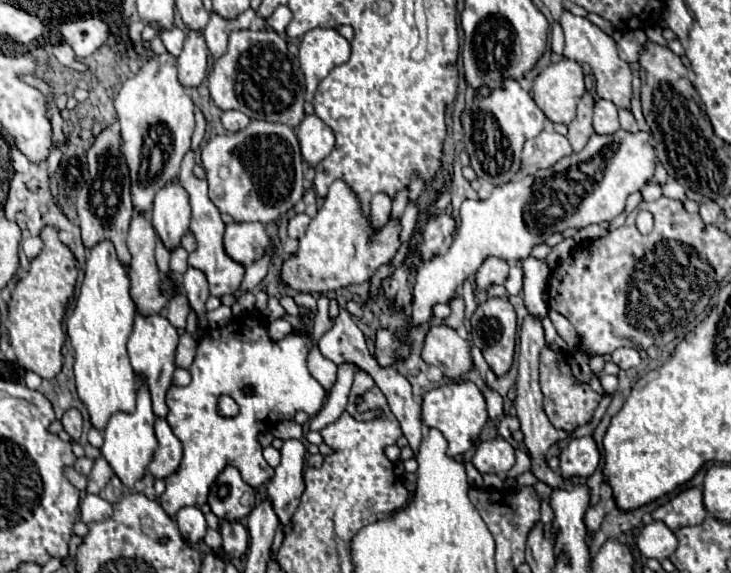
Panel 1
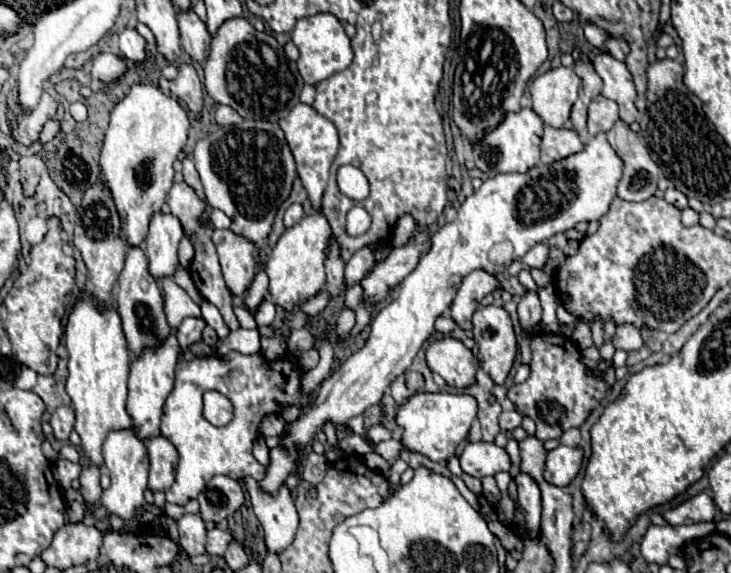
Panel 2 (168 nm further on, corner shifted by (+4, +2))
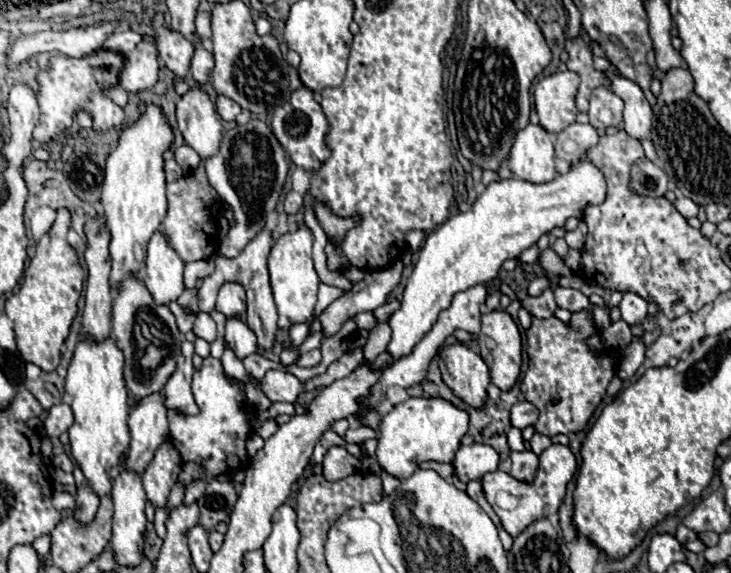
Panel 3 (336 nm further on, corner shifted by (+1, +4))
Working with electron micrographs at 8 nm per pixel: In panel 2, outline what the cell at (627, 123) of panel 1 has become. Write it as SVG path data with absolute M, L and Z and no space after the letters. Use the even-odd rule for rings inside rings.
M617 121L607 133L607 141L623 159L623 177L617 195L625 201L645 201L657 191L661 169L639 141L639 135L623 121Z

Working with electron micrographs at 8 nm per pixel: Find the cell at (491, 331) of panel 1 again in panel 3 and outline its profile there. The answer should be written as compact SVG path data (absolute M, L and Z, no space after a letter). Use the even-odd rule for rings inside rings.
M504 309L488 311L480 317L480 321L482 321L482 331L478 335L480 337L480 355L490 369L492 383L496 387L500 387L500 391L508 391L516 383L516 379L520 375L520 365L522 365L522 343L520 343L518 327L516 327L514 319L510 317L510 313L506 313Z

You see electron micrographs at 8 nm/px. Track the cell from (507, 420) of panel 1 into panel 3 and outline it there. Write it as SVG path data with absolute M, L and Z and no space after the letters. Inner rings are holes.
M520 399L520 401L516 401L516 403L512 405L512 409L510 409L510 421L512 421L512 425L518 427L518 429L524 429L524 427L528 427L528 425L534 425L536 419L538 419L538 411L536 411L536 407L530 405L528 401L522 401L522 399Z

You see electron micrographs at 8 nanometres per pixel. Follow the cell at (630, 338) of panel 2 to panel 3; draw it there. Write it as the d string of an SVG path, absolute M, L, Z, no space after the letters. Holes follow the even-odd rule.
M624 293L620 311L622 311L622 321L626 321L630 327L640 325L646 319L646 309L648 303L642 297L638 297L636 293Z

